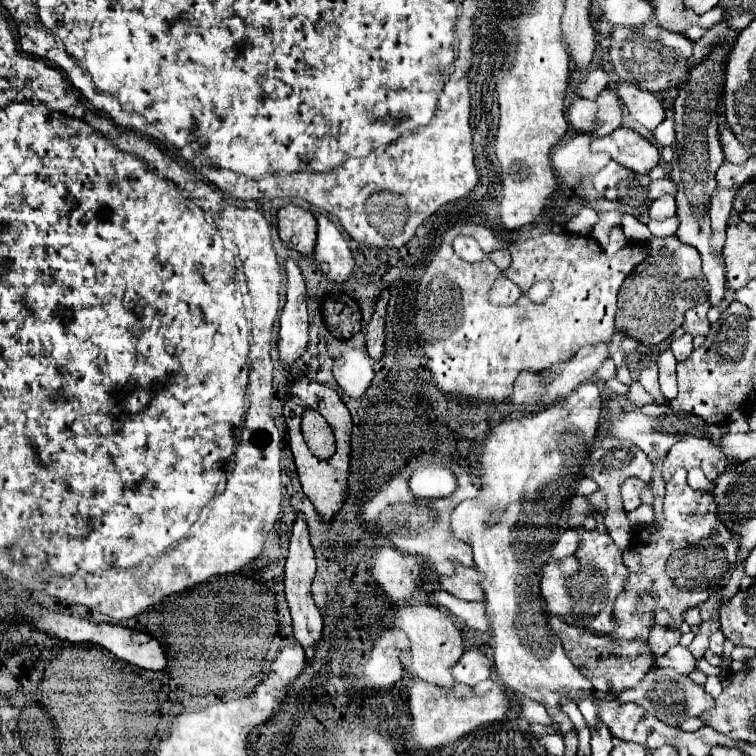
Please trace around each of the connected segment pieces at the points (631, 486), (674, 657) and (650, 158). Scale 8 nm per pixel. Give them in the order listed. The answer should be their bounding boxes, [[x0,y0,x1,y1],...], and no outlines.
[[622,478,646,512],[654,646,696,674],[598,128,660,174]]

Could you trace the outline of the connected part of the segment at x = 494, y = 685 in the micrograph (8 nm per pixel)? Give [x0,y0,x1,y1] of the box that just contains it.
[408,676,510,750]

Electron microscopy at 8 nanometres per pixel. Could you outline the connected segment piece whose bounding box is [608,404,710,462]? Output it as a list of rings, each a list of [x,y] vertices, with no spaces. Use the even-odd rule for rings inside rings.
[[[646,404],[640,406],[632,412],[622,414],[622,418],[616,418],[608,424],[608,434],[618,438],[618,440],[628,440],[632,444],[636,444],[652,462],[660,462],[668,450],[672,448],[672,444],[676,444],[676,440],[682,440],[684,436],[710,436],[710,432],[706,430],[704,420],[700,420],[698,416],[692,414],[682,414],[682,412],[674,412],[668,404]]]

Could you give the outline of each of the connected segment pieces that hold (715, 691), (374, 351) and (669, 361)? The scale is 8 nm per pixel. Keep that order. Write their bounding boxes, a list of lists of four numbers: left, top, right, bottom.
[[704,676,722,698],[366,288,388,360],[658,350,676,398]]

